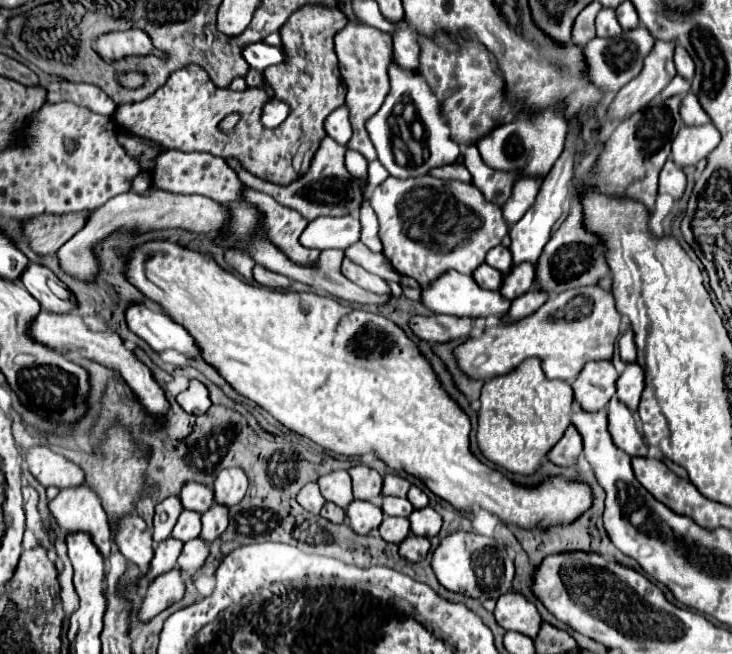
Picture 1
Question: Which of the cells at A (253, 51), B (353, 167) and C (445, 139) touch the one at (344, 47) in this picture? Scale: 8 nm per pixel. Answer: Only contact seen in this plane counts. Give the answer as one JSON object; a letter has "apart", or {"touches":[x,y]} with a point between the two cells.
{"A":"apart","B":{"touches":[359,153]},"C":{"touches":[378,109]}}

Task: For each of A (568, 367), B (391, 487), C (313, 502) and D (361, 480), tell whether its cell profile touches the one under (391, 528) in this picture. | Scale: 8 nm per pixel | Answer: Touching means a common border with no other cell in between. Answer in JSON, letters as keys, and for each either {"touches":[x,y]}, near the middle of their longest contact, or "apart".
{"A":"apart","B":"apart","C":"apart","D":"apart"}

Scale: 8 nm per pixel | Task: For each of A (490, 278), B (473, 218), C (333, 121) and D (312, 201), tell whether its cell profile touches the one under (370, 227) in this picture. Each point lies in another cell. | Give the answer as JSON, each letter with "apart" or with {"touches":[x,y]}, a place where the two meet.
{"A":"apart","B":{"touches":[378,221]},"C":"apart","D":{"touches":[361,202]}}

